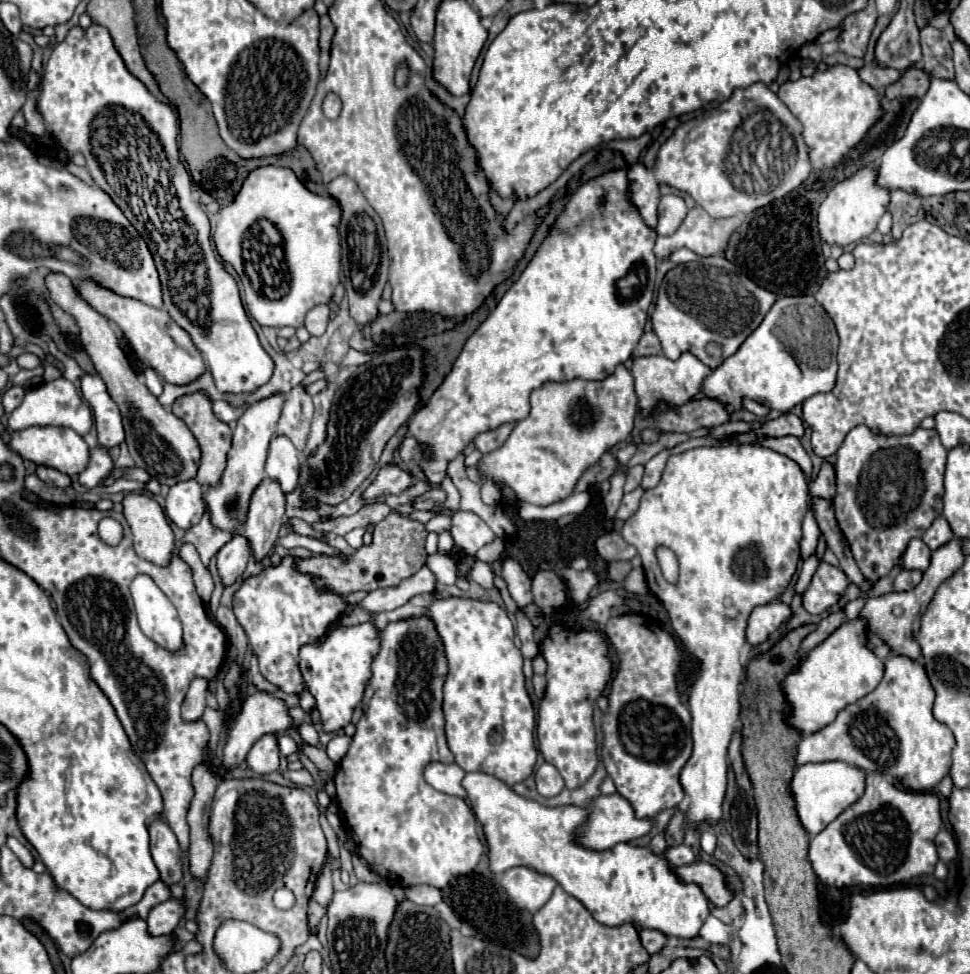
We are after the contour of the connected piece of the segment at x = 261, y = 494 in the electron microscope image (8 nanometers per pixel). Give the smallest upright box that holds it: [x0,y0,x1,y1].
[243,480,285,560]

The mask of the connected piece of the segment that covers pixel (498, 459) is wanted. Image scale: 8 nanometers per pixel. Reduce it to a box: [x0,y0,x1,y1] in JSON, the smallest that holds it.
[477,364,637,506]

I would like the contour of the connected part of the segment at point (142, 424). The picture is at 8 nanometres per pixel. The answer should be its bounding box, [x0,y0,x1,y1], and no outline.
[45,272,201,486]

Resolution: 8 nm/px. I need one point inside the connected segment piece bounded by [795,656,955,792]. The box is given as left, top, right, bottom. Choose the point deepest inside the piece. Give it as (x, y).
(893, 729)

